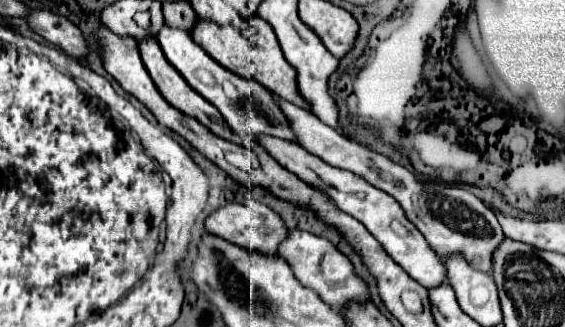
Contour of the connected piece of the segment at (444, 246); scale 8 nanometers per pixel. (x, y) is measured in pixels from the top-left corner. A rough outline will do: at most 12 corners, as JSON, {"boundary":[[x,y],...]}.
{"boundary":[[272,91],[296,141],[396,197],[440,257],[492,273],[504,235],[468,189],[424,185]]}

